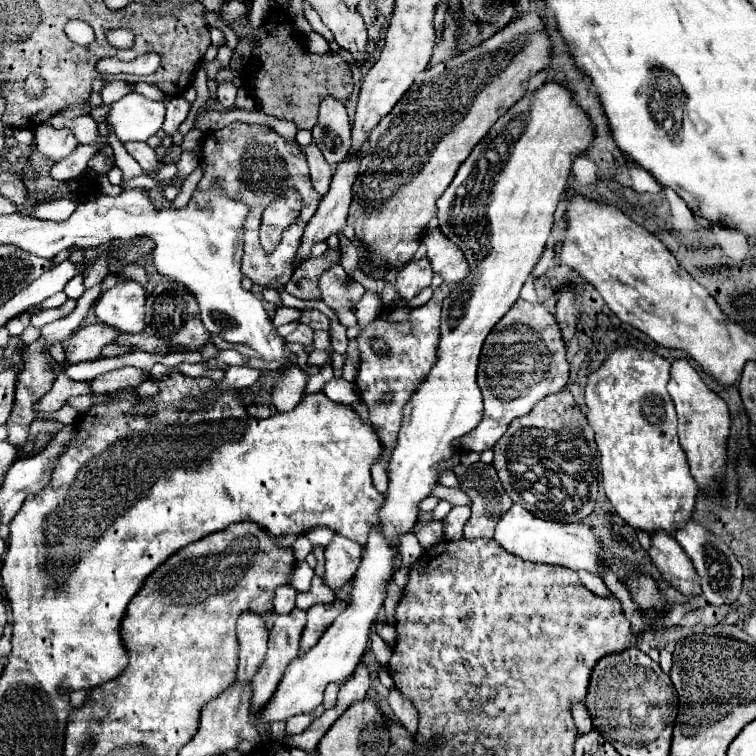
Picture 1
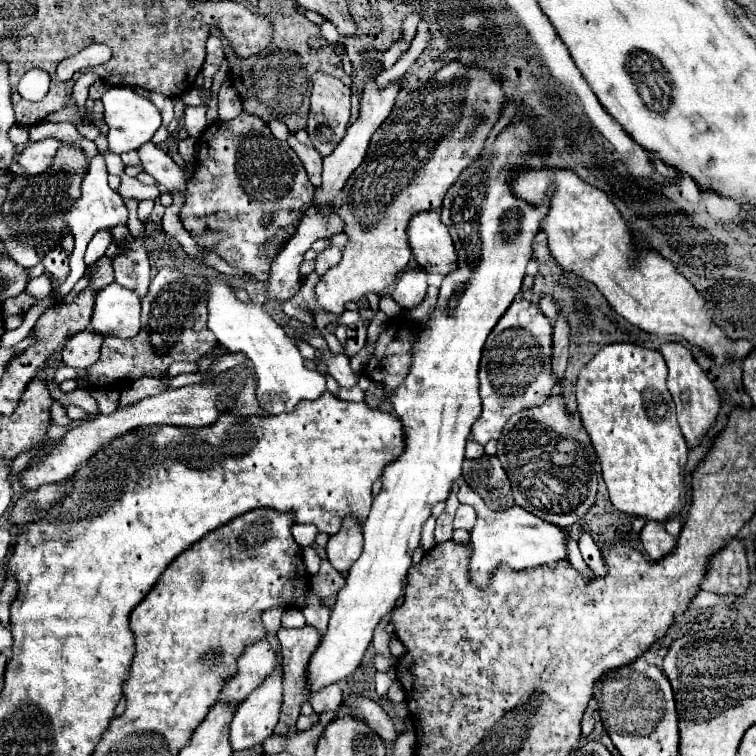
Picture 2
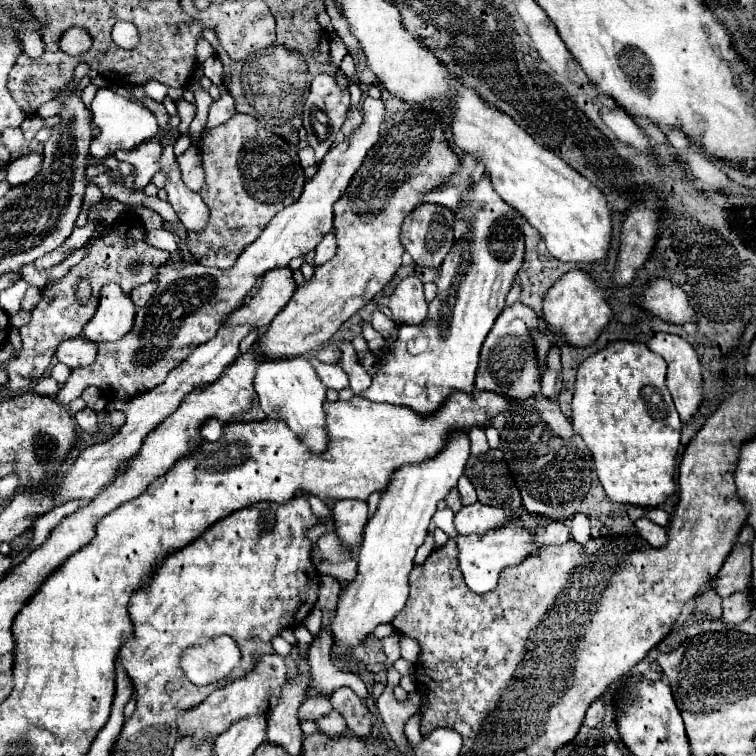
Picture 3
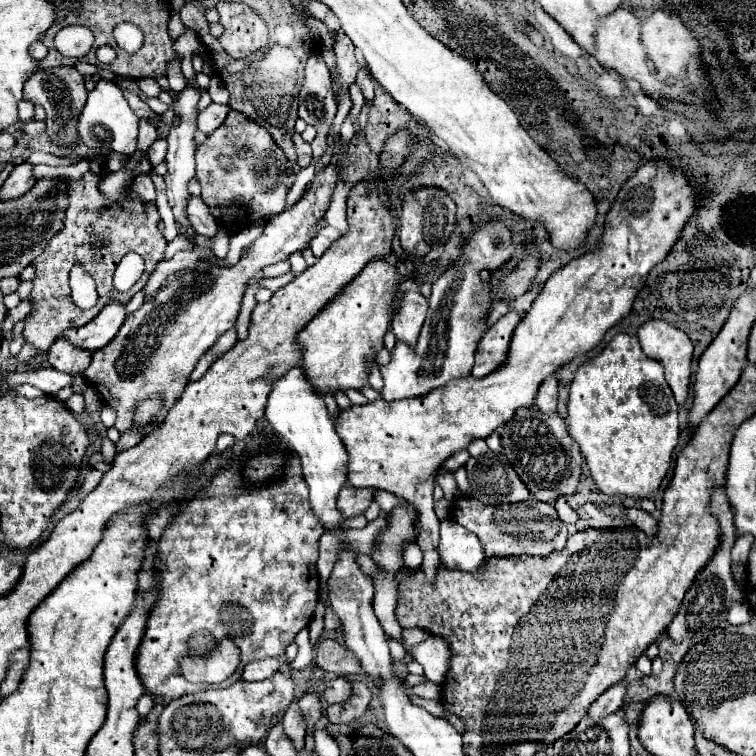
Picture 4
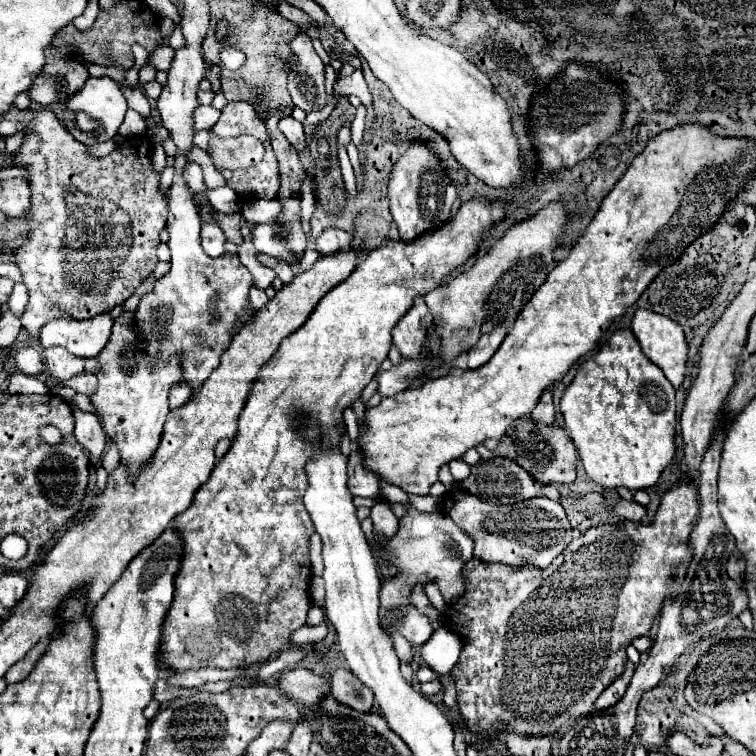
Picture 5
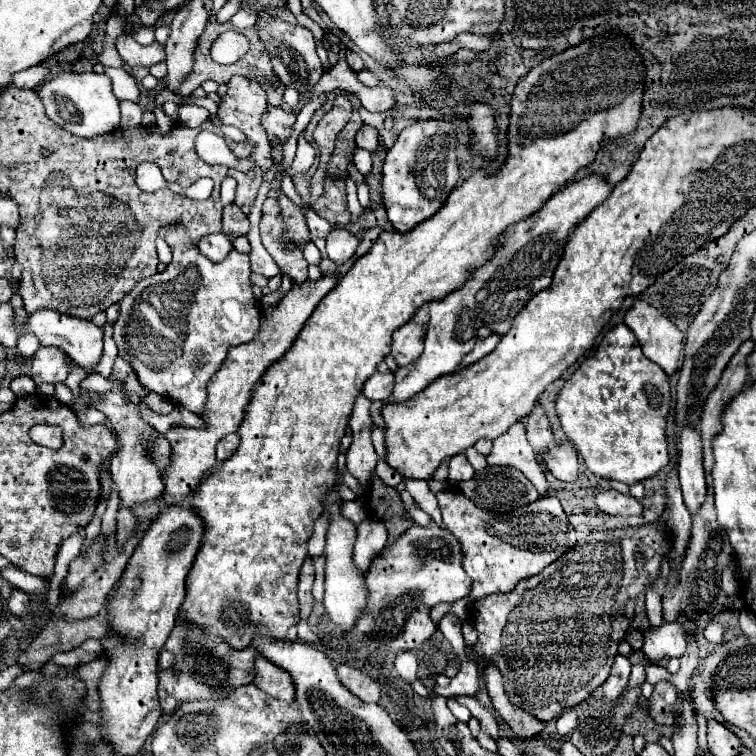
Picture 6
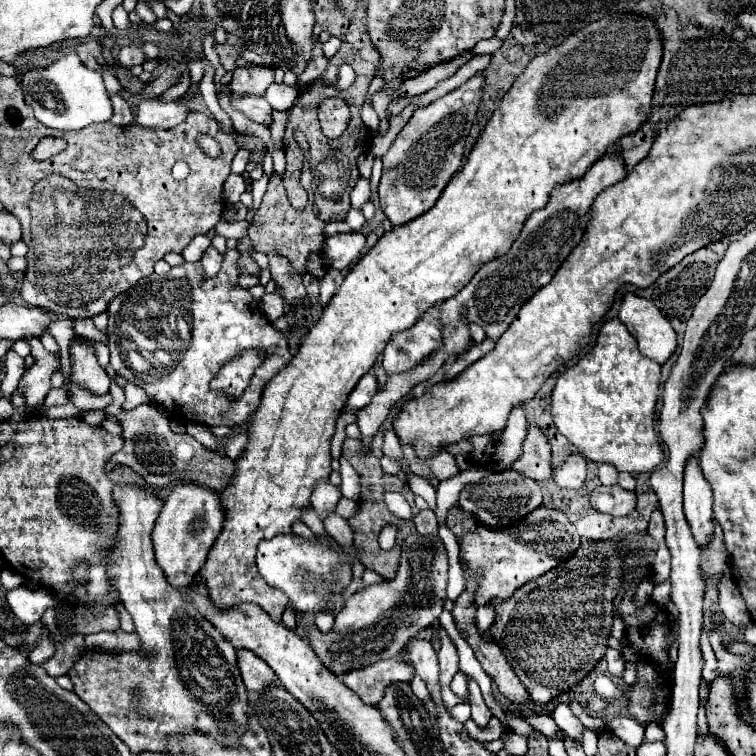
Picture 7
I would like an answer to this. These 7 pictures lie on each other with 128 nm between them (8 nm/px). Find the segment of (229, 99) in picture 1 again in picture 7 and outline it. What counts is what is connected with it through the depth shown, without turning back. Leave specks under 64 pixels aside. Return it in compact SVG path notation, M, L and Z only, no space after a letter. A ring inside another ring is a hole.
M142 100L136 110L136 122L144 128L174 128L184 122L184 116L192 112L182 102L162 104L160 100Z

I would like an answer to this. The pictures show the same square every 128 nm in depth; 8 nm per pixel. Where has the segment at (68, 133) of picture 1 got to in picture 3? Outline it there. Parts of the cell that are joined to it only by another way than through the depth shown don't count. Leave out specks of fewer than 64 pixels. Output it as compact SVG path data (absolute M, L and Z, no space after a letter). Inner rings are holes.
M38 150L38 152L26 152L26 154L18 156L16 160L12 160L8 164L8 168L6 168L6 172L8 172L6 180L12 186L20 186L20 184L30 182L40 172L42 158L44 158L42 150Z

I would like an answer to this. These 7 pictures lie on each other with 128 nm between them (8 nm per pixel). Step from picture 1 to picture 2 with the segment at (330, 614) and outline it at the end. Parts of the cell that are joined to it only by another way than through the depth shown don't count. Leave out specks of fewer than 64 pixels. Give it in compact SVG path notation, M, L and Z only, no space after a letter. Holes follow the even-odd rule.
M306 624L304 628L298 630L278 630L278 640L282 644L282 658L284 658L284 702L280 710L280 720L274 728L276 734L296 734L296 720L300 716L300 706L310 698L308 696L308 684L306 684L306 666L310 656L314 654L316 646L320 644L320 632Z

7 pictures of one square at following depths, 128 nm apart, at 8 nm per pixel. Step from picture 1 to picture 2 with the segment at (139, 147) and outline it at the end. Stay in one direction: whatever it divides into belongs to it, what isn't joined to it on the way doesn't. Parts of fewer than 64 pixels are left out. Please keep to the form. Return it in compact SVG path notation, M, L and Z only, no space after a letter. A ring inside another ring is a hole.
M152 142L142 144L142 148L138 148L140 154L140 162L144 166L144 170L156 178L156 182L164 184L172 194L176 188L180 188L182 192L186 190L186 180L184 180L184 170L174 164L174 160L160 148L156 148Z

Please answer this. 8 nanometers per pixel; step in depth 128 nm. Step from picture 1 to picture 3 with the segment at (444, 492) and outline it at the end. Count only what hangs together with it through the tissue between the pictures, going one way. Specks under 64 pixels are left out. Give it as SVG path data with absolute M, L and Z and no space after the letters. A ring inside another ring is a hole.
M466 476L459 478L457 489L464 506L466 506L466 504L472 504L472 502L476 502L478 500L476 490L474 490L473 484L470 484L470 480L468 480ZM514 514L508 522L494 528L492 532L472 534L472 536L458 536L456 538L456 544L458 544L458 550L460 550L458 564L460 564L466 586L474 592L490 592L492 588L496 588L498 574L504 568L522 564L522 560L526 560L528 556L534 556L538 552L538 548L532 546L534 534L536 532L524 528L520 518Z

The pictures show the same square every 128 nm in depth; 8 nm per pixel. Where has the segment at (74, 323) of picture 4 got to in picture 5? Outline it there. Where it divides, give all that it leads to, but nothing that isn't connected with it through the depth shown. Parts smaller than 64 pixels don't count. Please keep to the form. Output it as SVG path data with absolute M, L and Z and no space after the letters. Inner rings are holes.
M30 108L30 110L24 110L24 112L16 112L12 110L22 124L26 124L30 118L36 120L36 126L28 132L24 144L20 146L20 154L14 156L14 164L24 168L28 172L28 182L30 182L30 192L32 192L32 206L28 210L28 218L32 222L32 232L30 232L30 238L28 242L16 252L16 264L18 268L22 270L22 276L24 276L24 284L28 288L28 294L30 294L30 300L28 300L28 306L26 306L26 312L22 314L22 326L24 330L28 332L30 338L38 338L40 334L40 328L44 324L48 324L48 320L54 320L54 318L74 318L74 320L88 320L92 316L98 316L98 314L104 314L104 312L110 312L114 306L118 304L124 304L132 294L134 290L140 286L140 282L144 278L148 278L154 270L154 266L158 264L158 258L156 258L156 248L160 244L160 230L166 226L166 214L168 214L168 204L166 204L166 198L158 192L158 180L160 180L160 174L152 170L152 164L150 164L150 144L146 138L132 138L132 140L124 140L124 144L120 144L116 150L112 150L106 158L92 158L86 150L86 144L78 142L58 120L56 116L46 110L46 108Z

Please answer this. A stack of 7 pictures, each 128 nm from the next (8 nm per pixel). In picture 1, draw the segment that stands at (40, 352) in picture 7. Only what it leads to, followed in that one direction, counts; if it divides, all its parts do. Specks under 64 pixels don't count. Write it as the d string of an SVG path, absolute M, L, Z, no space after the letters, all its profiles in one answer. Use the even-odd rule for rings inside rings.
M94 322L88 326L82 326L78 332L74 332L68 338L66 344L66 360L62 364L62 368L68 368L76 362L84 362L84 360L96 360L100 356L100 350L114 342L118 338L120 332L116 332L114 328L108 328L106 324Z

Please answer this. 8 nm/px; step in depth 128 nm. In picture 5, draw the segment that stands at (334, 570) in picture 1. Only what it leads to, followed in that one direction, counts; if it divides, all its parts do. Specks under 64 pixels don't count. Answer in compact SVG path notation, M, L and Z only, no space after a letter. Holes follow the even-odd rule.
M354 450L350 454L348 462L348 490L352 496L362 496L362 498L372 498L380 490L380 480L374 476L374 472L366 470L362 466L362 454L360 450Z

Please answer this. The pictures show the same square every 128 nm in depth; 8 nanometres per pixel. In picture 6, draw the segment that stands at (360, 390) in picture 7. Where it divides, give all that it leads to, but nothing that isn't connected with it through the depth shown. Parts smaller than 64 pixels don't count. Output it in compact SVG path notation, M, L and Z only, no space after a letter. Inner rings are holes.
M374 372L364 384L362 392L370 400L388 400L388 396L392 394L392 384L394 384L392 372Z

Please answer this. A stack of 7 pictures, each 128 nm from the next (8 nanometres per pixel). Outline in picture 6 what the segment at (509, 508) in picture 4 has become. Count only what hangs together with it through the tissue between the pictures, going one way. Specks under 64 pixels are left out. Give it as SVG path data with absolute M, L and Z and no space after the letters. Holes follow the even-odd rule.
M450 488L436 494L444 526L458 538L464 552L464 570L472 578L472 592L454 604L436 604L430 610L434 624L446 612L454 612L460 620L468 618L472 604L492 592L510 592L520 580L540 574L558 556L576 544L576 532L570 526L562 504L554 496L538 498L536 502L514 512L492 512L478 508L460 490Z

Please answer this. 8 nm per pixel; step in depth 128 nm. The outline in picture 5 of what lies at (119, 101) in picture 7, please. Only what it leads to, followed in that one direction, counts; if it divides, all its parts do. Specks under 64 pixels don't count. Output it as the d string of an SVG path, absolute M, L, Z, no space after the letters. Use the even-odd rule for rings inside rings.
M134 110L126 112L126 120L120 126L120 136L122 138L132 138L132 136L144 136L146 134L146 122L136 114Z

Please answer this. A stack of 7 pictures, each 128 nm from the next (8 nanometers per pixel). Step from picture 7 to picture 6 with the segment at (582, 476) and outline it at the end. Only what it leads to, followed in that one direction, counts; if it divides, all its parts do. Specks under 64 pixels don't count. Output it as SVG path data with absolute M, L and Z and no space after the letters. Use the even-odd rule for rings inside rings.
M572 442L552 446L542 452L548 472L562 482L574 482L578 478L578 452Z

